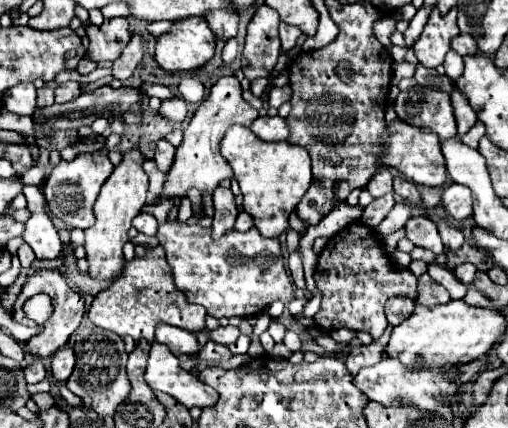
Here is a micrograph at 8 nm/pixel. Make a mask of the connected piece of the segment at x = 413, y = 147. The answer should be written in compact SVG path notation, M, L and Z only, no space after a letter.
M394 119L388 125L388 137L384 141L384 153L380 157L380 165L396 169L408 181L414 181L416 185L424 185L424 187L438 187L446 181L446 163L440 151L438 135L434 135L428 129L408 125L400 119Z

